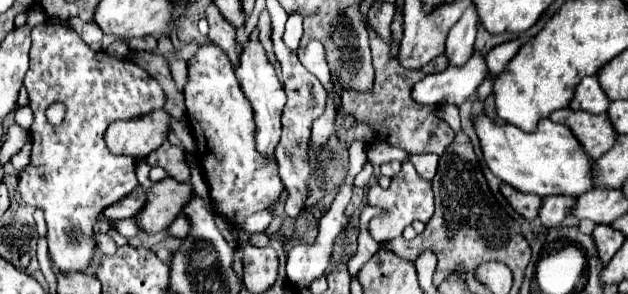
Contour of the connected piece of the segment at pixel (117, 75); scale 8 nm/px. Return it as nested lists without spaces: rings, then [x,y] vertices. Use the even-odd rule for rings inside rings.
[[[40,24],[32,28],[30,70],[24,78],[30,108],[34,112],[34,124],[30,128],[32,154],[30,164],[18,174],[18,192],[30,206],[42,206],[46,214],[46,240],[52,268],[60,274],[84,272],[96,252],[94,224],[102,216],[104,208],[120,202],[136,186],[136,160],[132,156],[114,156],[104,144],[104,132],[114,120],[134,120],[154,110],[164,108],[164,90],[158,80],[148,76],[138,64],[128,58],[116,58],[108,52],[94,52],[72,28],[60,24]],[[52,102],[66,104],[66,118],[60,126],[50,126],[44,112]]]

